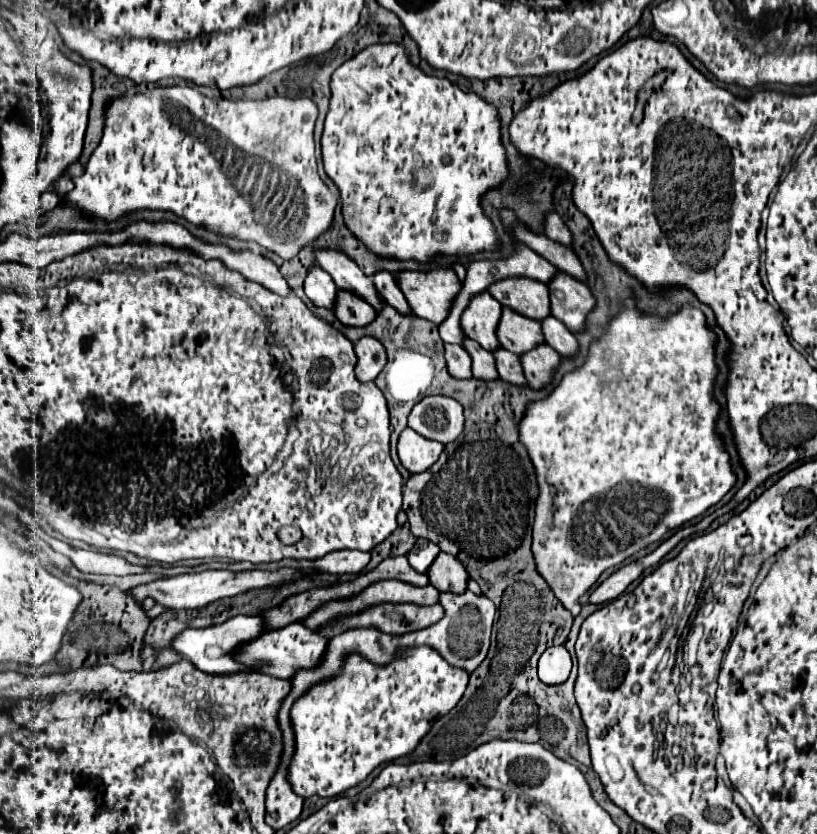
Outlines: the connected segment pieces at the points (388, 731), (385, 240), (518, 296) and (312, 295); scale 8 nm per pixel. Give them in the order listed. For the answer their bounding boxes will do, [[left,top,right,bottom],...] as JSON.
[[287,646,469,798],[321,44,507,262],[487,278,549,320],[303,264,337,308]]

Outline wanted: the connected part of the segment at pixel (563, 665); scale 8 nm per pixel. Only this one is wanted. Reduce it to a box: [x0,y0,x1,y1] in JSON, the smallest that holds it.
[539,646,571,684]

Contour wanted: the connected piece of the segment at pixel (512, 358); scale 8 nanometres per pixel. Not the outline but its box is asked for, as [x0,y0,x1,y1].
[493,348,527,384]

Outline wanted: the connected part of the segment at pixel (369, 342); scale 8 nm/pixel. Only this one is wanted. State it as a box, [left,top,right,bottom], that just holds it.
[355,336,387,382]

